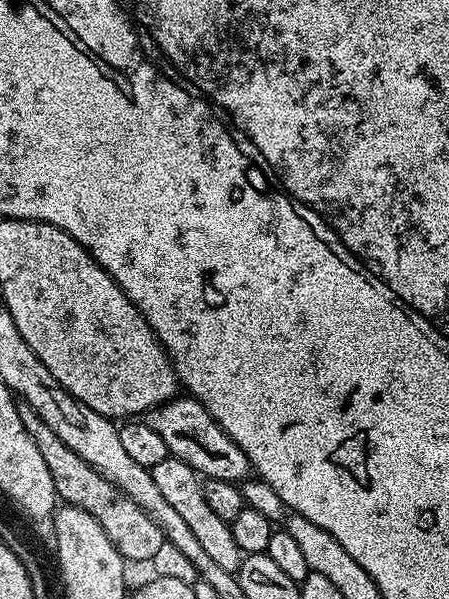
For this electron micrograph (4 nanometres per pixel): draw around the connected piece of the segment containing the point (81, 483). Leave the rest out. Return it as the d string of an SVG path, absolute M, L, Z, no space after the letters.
M17 401L16 407L26 432L30 432L30 440L34 440L34 444L38 444L38 452L42 452L42 460L54 480L57 499L61 503L90 512L90 516L94 516L94 520L102 524L102 532L110 536L110 544L114 544L125 563L148 562L151 558L158 557L160 549L165 549L166 539L156 521L145 510L138 508L138 504L134 504L130 496L123 494L117 486L110 484L110 480L106 480L97 470L90 468L90 464L86 464L86 460L78 456L78 452L66 448L66 444L58 440L57 434L46 425L42 416L38 416L38 412L34 412L34 408L30 408L30 404Z

